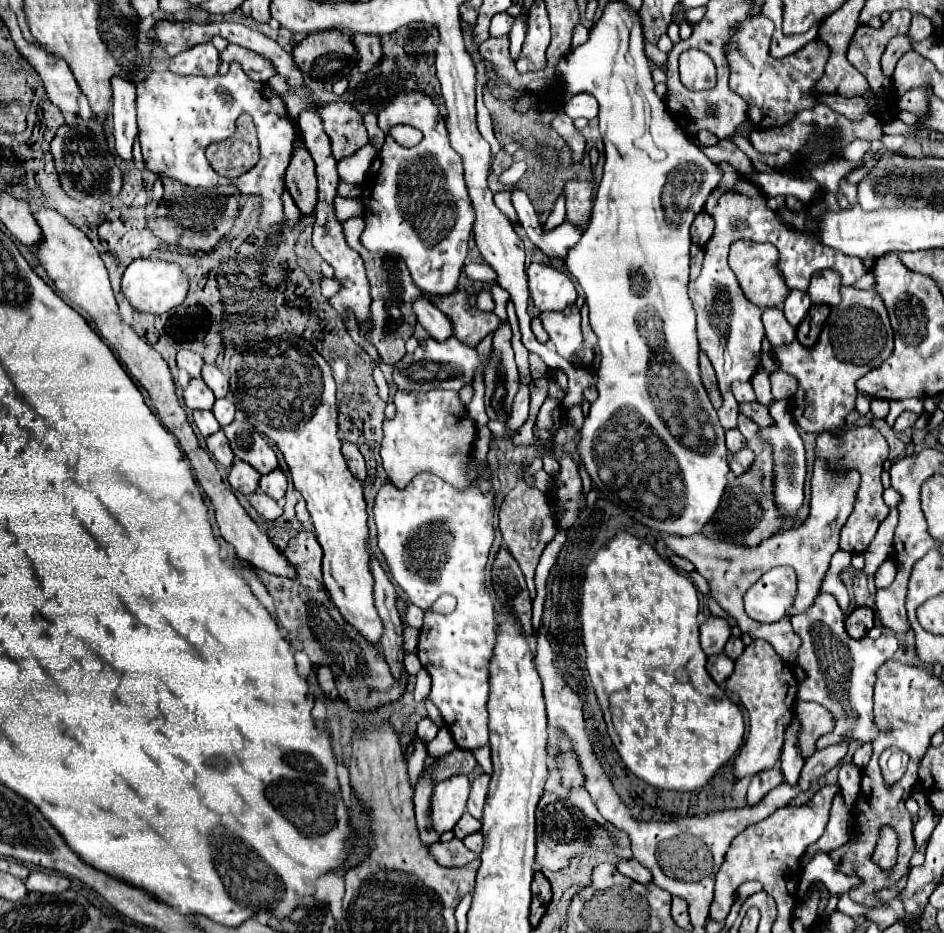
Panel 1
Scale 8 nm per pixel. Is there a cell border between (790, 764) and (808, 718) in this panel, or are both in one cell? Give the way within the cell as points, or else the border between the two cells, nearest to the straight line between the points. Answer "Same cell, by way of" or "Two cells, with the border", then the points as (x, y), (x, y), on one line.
Two cells, with the border (795, 719), (798, 722), (798, 726), (800, 726), (797, 745), (805, 760)

